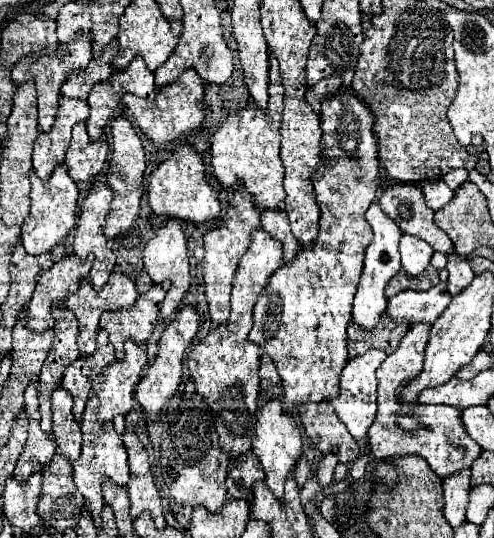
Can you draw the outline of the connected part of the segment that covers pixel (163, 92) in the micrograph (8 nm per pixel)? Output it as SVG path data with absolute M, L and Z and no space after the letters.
M186 69L186 73L182 73L176 81L172 81L164 89L158 89L154 101L144 101L132 93L126 93L122 101L126 103L130 113L136 117L138 127L148 135L150 141L154 141L156 147L160 147L176 139L186 139L192 131L196 131L204 123L206 115L204 115L202 93L204 93L202 79L198 77L194 69Z

